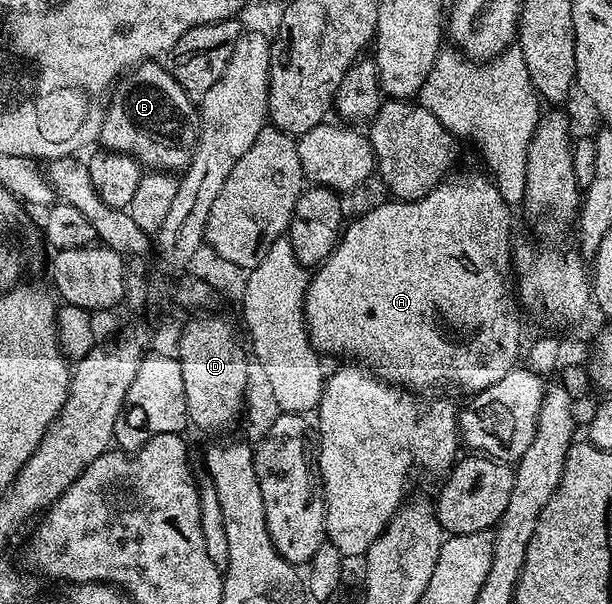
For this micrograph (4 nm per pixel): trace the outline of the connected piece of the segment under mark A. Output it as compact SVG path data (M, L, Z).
M472 174L468 178L468 182L448 182L449 180L441 181L439 186L434 187L429 194L425 194L422 198L417 198L414 202L405 202L403 200L387 200L381 206L376 206L373 210L365 212L361 218L356 218L352 223L350 221L339 235L339 241L332 250L332 254L319 266L315 267L314 273L308 279L308 291L304 297L304 322L308 325L308 338L312 341L312 347L321 355L327 354L345 354L345 359L355 360L357 363L363 364L370 368L371 373L377 378L391 382L409 392L421 392L420 390L436 390L432 392L440 392L443 386L457 386L460 390L465 390L465 395L471 396L478 394L480 391L490 388L490 384L498 384L498 380L502 380L502 376L506 376L511 370L517 369L518 362L516 357L521 357L522 346L520 350L520 314L522 315L521 307L518 305L518 295L514 289L514 267L512 264L512 251L514 249L514 237L512 238L512 212L513 207L502 198L501 192L496 187L496 183L491 177L479 178L478 175Z

